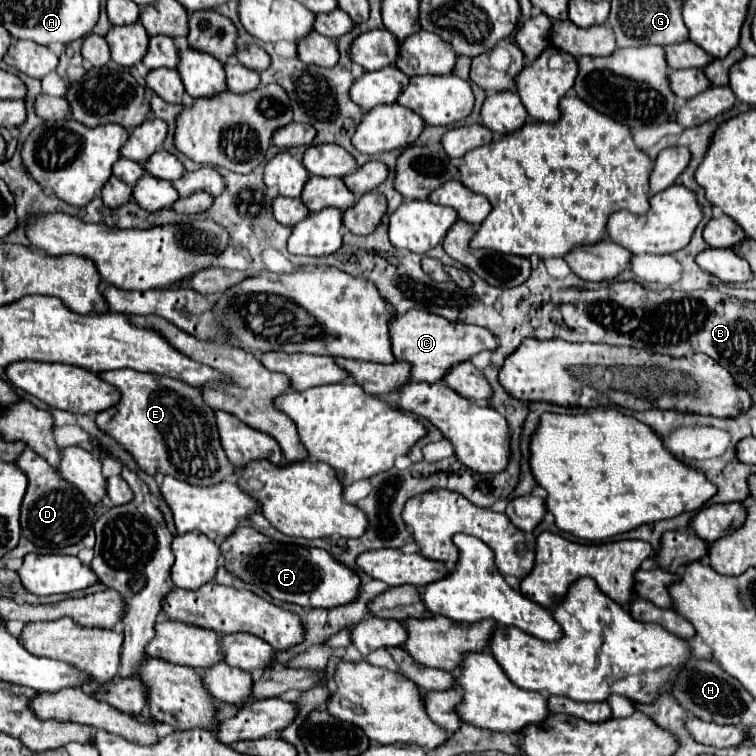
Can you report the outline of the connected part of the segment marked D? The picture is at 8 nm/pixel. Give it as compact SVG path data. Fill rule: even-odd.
M25 449L15 465L27 475L29 487L21 505L21 529L39 547L57 551L77 543L93 525L93 505L87 503L71 483L63 481L57 471L35 451Z

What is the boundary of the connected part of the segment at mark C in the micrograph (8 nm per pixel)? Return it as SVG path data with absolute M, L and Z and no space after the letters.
M407 311L395 313L389 321L391 349L397 361L407 361L411 365L411 381L427 381L437 383L449 371L453 363L467 361L473 353L495 349L497 341L491 331L479 325L465 325L441 319L439 315L429 315L425 311Z

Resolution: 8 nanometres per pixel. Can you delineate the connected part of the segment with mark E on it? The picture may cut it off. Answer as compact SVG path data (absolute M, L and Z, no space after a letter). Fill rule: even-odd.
M133 369L103 371L99 377L115 385L121 399L111 409L97 413L95 423L103 433L113 437L127 453L131 453L145 473L171 475L191 485L215 485L227 475L233 475L233 465L219 443L213 409L203 403L197 387L167 375L141 373Z

